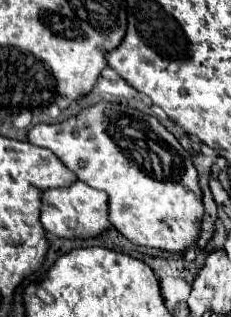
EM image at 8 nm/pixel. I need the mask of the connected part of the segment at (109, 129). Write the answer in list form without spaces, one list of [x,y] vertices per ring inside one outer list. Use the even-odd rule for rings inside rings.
[[[98,102],[60,124],[36,124],[28,142],[52,150],[82,182],[108,192],[110,222],[130,242],[184,254],[200,238],[202,190],[192,156],[154,116],[128,104]]]

